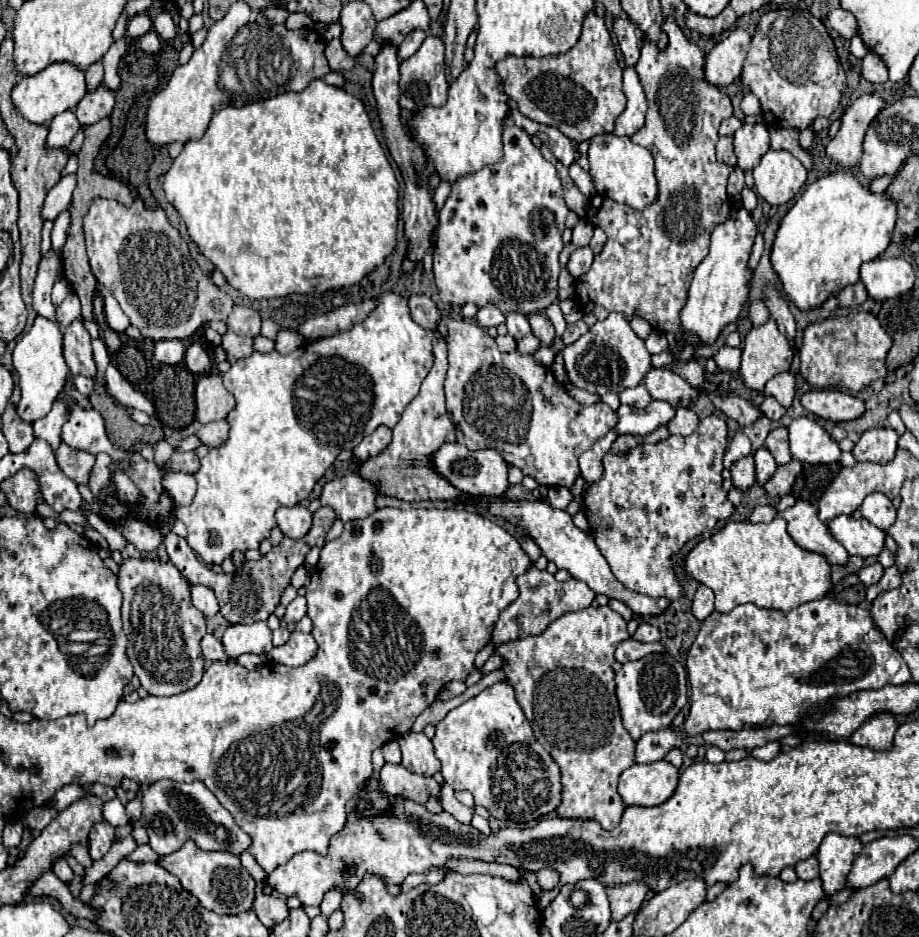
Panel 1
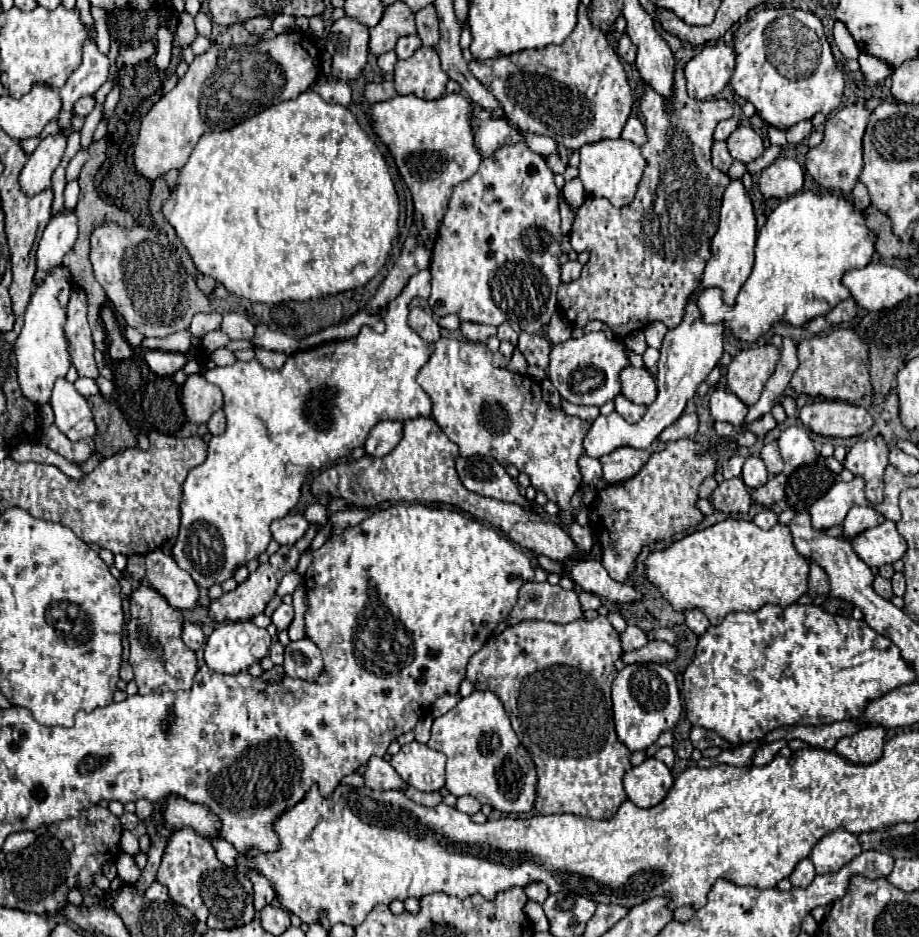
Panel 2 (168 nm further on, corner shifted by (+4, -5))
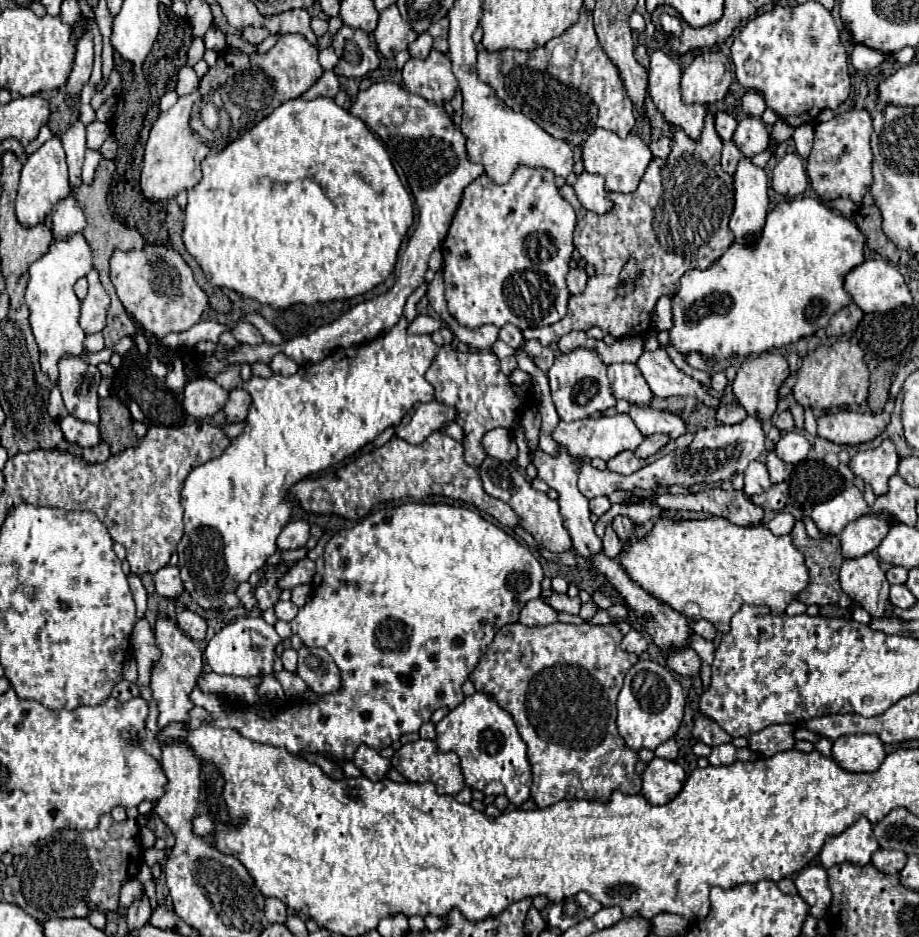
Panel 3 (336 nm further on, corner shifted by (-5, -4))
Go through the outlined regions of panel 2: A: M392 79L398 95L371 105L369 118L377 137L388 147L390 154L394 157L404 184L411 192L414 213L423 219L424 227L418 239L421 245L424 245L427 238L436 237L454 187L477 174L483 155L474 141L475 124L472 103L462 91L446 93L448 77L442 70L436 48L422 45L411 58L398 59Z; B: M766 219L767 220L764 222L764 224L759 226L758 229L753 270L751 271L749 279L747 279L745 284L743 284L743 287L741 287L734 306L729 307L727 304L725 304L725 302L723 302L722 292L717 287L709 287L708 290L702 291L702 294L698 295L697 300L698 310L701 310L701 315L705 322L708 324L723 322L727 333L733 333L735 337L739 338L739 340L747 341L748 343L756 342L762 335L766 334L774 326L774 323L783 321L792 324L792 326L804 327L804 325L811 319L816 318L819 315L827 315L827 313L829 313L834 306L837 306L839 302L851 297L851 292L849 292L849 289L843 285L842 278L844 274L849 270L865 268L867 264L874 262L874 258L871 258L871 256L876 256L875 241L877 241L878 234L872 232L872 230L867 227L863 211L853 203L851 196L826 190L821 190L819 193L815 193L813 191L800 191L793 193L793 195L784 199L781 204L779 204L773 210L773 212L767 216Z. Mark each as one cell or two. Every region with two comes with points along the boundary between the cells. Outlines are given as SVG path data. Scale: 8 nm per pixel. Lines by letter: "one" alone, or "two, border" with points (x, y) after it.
A: two, border (445, 94), (435, 99), (423, 99), (413, 93), (398, 95)
B: one

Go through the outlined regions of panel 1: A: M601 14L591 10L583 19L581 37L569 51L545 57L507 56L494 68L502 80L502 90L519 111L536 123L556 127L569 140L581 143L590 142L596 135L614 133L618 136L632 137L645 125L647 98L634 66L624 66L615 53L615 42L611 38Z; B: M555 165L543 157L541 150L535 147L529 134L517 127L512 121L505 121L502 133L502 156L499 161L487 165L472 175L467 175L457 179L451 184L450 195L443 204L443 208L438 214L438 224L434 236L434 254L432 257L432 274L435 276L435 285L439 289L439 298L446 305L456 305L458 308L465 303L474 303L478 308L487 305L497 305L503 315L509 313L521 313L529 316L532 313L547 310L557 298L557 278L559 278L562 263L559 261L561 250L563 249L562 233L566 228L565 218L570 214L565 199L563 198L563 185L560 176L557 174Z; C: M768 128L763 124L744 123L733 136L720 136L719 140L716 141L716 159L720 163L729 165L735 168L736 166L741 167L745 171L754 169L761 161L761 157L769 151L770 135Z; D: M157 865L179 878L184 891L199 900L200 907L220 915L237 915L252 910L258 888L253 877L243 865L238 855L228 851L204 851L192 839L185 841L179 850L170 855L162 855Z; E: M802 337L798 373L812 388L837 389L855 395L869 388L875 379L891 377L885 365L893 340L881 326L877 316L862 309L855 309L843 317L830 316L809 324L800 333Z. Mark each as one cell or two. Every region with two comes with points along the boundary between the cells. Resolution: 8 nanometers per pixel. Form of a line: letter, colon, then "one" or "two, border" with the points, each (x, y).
A: two, border (625, 67), (622, 71), (622, 90), (626, 97), (626, 105), (615, 119), (614, 132)
B: one
C: two, border (733, 136), (732, 146), (737, 159), (736, 165)
D: one
E: one

